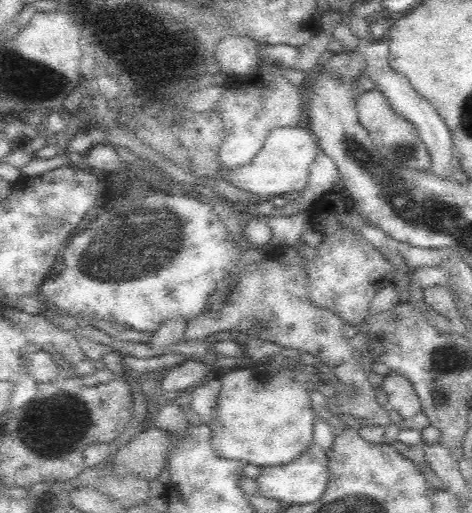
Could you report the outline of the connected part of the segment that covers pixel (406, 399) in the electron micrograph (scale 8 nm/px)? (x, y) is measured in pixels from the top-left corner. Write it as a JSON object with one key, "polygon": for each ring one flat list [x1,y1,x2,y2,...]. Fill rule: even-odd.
{"polygon":[[392,373,386,375,384,385,380,389,388,397,388,409,398,411,398,415,402,415,404,419,410,419,416,413,422,413,422,403,418,399,412,383,406,381,404,377,392,375]]}

